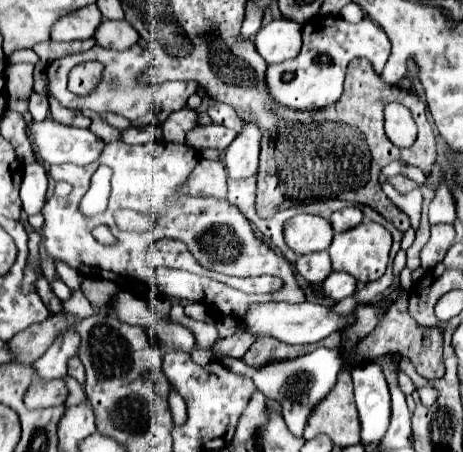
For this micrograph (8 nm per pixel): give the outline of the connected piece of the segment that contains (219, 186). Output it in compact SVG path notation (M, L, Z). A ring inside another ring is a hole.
M200 158L198 166L192 170L188 182L182 186L184 194L200 194L200 196L226 196L226 168L224 162Z

